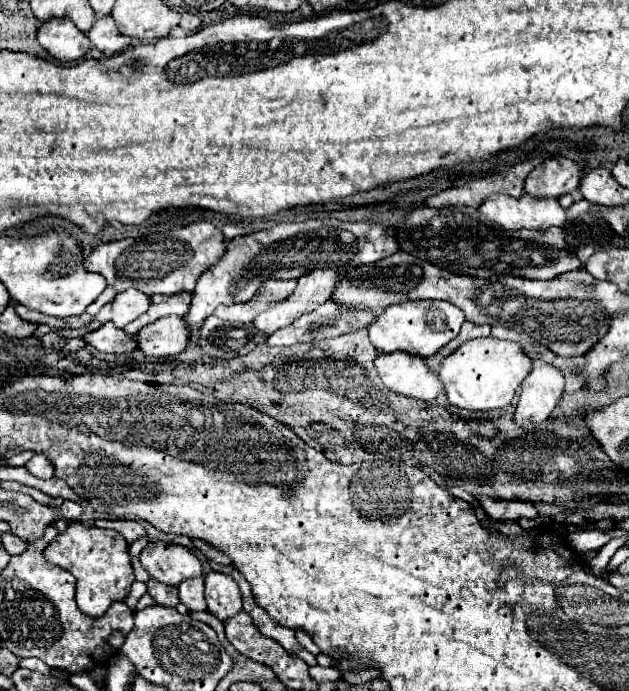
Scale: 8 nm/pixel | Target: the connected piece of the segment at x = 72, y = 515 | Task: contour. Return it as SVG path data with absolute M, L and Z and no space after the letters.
M64 500L64 504L60 506L58 514L68 520L68 522L74 522L74 520L80 520L80 514L82 514L82 506L78 502L70 502L70 500Z

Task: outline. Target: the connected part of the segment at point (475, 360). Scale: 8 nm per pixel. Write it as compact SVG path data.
M488 336L468 340L456 352L446 356L438 376L452 406L466 410L496 410L510 406L518 386L530 374L530 370L532 360L522 352L520 344Z

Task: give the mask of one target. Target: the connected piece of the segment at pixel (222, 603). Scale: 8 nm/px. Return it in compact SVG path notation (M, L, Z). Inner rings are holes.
M220 572L206 574L206 592L204 592L208 612L214 614L220 622L226 622L226 618L232 618L242 610L242 598L238 584Z

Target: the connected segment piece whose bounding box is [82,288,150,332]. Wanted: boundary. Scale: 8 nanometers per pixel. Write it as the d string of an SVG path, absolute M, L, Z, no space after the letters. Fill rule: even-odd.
M128 288L126 292L118 294L112 302L102 306L102 310L92 318L90 324L86 324L82 330L90 332L96 330L98 326L106 324L108 320L114 322L118 328L124 328L128 322L136 320L140 314L144 314L150 306L150 298L134 288Z

